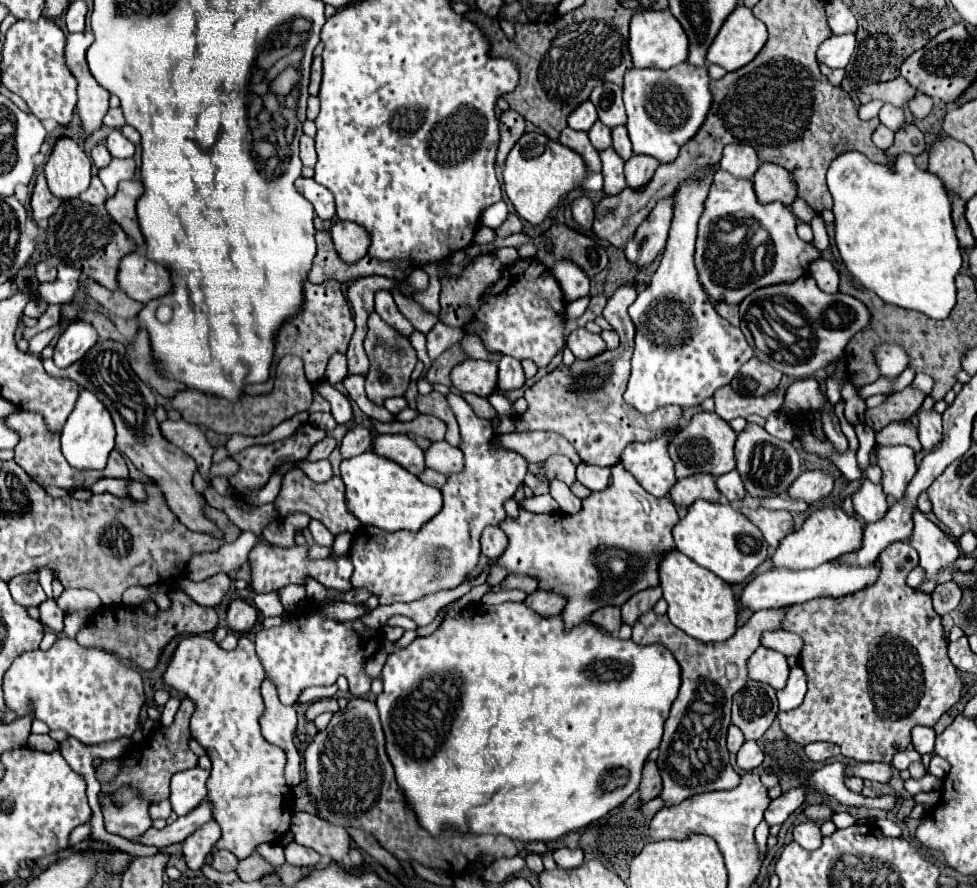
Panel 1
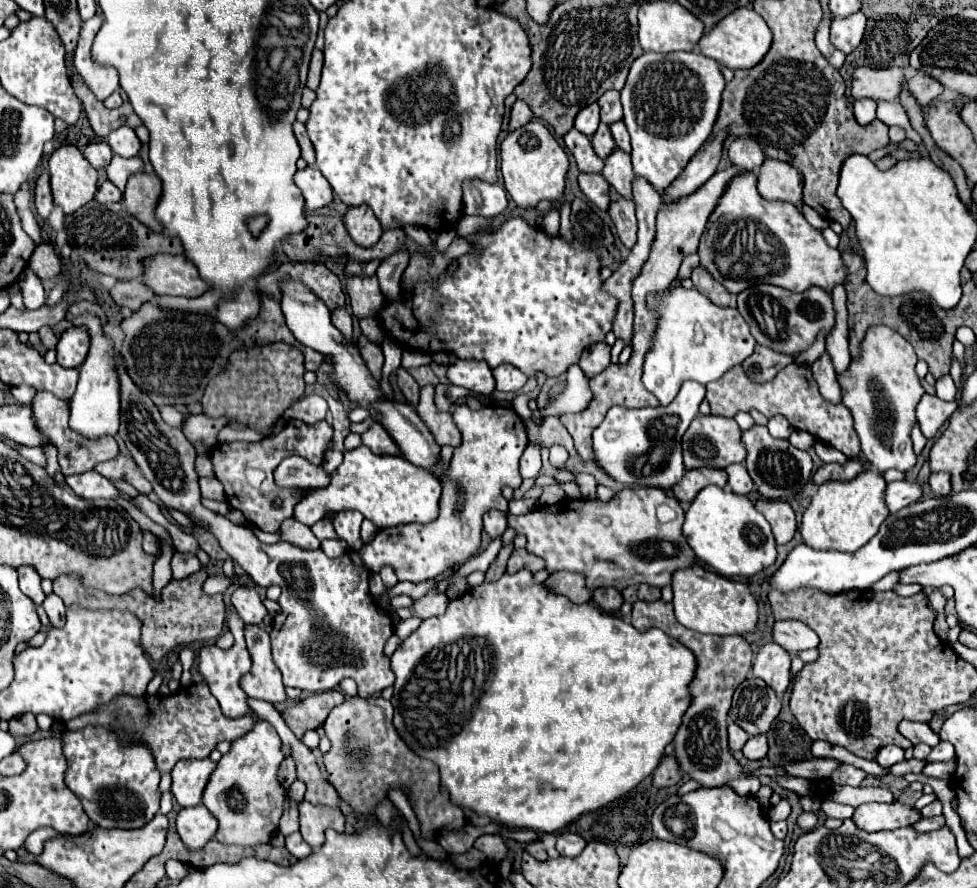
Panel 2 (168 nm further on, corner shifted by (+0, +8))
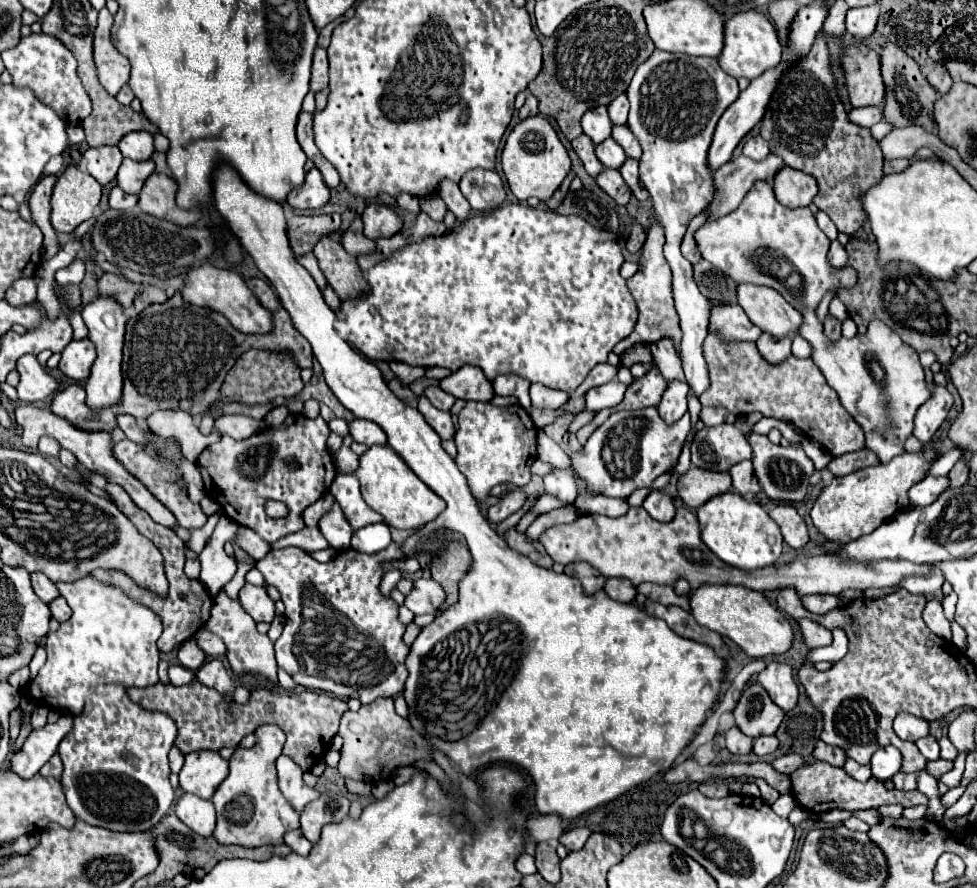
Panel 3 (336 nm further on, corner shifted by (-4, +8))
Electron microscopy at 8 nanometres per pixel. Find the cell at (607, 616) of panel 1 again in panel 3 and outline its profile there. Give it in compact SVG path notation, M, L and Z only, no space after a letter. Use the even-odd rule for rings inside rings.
M607 579L605 593L619 603L631 603L637 597L637 589L627 579Z

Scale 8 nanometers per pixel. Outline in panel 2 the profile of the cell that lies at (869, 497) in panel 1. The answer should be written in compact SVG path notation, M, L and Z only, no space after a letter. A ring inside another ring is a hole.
M891 481L885 487L883 493L885 505L889 509L889 513L897 513L899 509L907 507L913 501L921 499L921 487L917 483L907 483L907 481Z

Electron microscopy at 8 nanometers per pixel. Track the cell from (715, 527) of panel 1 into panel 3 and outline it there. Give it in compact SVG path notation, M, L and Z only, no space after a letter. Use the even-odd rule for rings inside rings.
M723 493L701 505L697 509L697 517L703 543L727 565L751 571L773 565L781 555L781 531L769 513L755 501L747 501L737 493Z

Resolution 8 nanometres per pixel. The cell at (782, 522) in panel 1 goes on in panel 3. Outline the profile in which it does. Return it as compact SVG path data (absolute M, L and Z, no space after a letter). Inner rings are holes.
M777 505L769 511L769 515L779 525L783 539L789 547L801 549L807 545L809 535L807 535L805 521L801 519L801 515L797 513L797 509L793 505Z

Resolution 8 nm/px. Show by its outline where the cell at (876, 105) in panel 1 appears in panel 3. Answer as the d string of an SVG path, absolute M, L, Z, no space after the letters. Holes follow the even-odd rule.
M859 107L859 109L851 109L847 117L855 125L871 127L871 125L875 125L875 123L881 121L881 109L879 107Z

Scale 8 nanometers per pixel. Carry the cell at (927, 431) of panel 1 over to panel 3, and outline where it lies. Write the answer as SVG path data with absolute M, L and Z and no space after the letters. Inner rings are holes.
M937 385L933 387L933 395L929 401L925 401L925 405L921 405L921 409L915 415L915 429L913 435L925 445L931 441L933 433L939 429L939 425L945 421L949 409L953 407L953 397L949 393L947 387Z

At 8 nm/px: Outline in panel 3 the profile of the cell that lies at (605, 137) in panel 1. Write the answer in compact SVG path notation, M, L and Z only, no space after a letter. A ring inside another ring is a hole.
M611 137L605 139L603 143L599 143L599 145L595 147L595 153L597 153L599 161L601 161L605 167L609 167L609 169L619 169L619 167L625 163L625 159L627 159L627 155L623 153L621 145L617 145L617 141L613 141Z

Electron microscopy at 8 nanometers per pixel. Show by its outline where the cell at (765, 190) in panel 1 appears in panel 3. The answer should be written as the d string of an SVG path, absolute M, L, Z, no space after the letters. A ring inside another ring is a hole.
M783 167L773 179L773 189L781 205L797 209L797 207L807 207L813 201L813 197L817 195L817 181L815 177L803 171Z

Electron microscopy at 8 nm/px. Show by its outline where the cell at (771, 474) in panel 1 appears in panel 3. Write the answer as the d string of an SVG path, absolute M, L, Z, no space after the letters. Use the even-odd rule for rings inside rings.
M757 433L749 437L749 443L753 447L753 467L767 497L775 501L793 501L793 503L803 501L807 495L809 477L815 471L815 467L813 461L801 449L801 445L791 445L791 447L773 445L765 435L757 435Z

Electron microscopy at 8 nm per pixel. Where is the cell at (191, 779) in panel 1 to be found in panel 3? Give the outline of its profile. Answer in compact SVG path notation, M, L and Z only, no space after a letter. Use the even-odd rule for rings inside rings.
M193 751L185 755L185 765L179 771L179 785L187 793L209 799L227 777L227 771L227 761L217 751Z

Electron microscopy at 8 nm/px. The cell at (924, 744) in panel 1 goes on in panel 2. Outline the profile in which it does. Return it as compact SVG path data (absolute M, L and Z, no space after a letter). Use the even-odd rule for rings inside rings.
M901 721L899 731L903 737L907 737L913 745L925 743L929 747L935 747L939 743L939 735L931 731L927 723L915 723L915 721Z

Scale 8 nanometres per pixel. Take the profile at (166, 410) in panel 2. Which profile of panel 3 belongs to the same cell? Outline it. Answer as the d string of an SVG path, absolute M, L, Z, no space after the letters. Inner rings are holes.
M157 411L147 417L147 427L161 437L177 437L183 449L183 455L195 463L199 453L215 443L219 439L219 433L213 431L211 435L203 435L197 425L193 423L193 417L189 413L169 413L169 411Z

